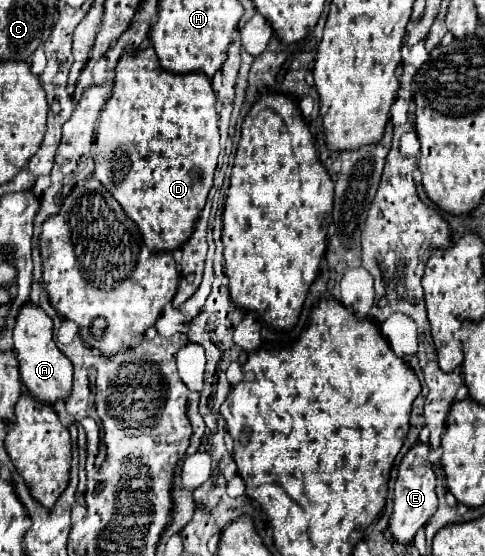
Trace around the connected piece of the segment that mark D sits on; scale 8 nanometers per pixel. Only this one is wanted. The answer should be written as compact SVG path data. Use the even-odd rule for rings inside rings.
M152 46L132 54L124 52L114 72L112 94L106 100L98 122L94 178L100 180L108 192L112 192L124 212L138 224L148 248L156 252L172 252L192 234L194 222L200 216L212 188L220 154L216 96L208 76L202 72L172 74L164 70Z

